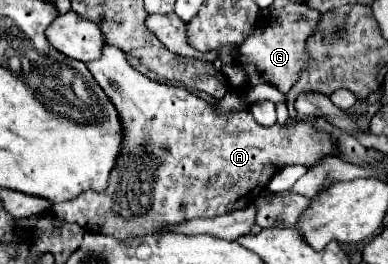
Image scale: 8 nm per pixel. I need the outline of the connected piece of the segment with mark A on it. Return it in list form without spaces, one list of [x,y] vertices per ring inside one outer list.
[[[105,45],[103,55],[97,61],[87,63],[87,69],[121,113],[125,147],[121,149],[121,157],[117,159],[105,193],[89,191],[81,193],[81,197],[75,197],[73,201],[65,201],[63,205],[53,205],[57,217],[73,221],[85,231],[125,239],[133,235],[153,233],[163,225],[183,223],[193,217],[225,215],[251,205],[251,201],[255,201],[265,191],[275,171],[281,171],[287,165],[311,167],[323,157],[339,155],[339,149],[331,141],[331,135],[327,131],[315,129],[305,121],[295,121],[285,127],[279,123],[273,127],[263,127],[247,109],[235,111],[227,119],[217,117],[211,101],[187,91],[185,87],[157,83],[145,77],[127,61],[125,53],[119,47]]]

